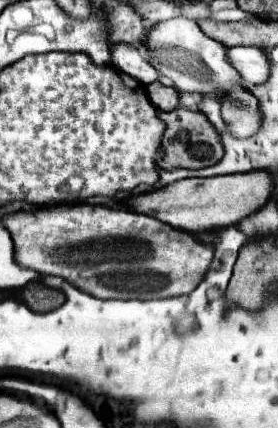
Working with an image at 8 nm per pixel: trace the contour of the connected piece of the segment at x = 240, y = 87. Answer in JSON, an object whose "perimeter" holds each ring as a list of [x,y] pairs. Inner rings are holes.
{"perimeter":[[[172,18],[156,24],[148,32],[146,40],[150,64],[164,76],[174,82],[174,88],[184,92],[198,94],[214,94],[222,102],[222,118],[228,126],[228,134],[234,138],[250,138],[262,126],[260,104],[254,94],[250,94],[238,70],[228,62],[228,46],[206,36],[194,20],[188,18]]]}

